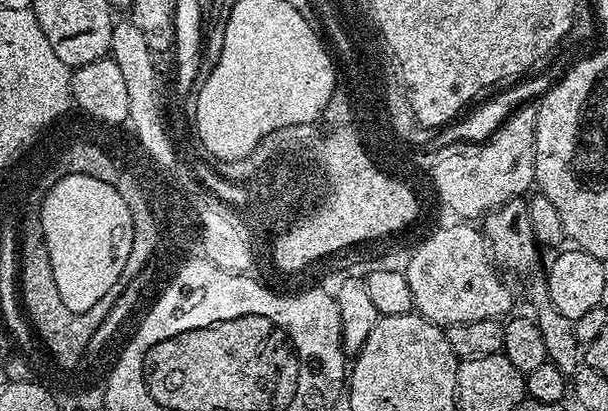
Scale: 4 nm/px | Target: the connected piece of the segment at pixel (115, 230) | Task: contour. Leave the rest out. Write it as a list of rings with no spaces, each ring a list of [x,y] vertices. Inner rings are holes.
[[[65,176],[48,189],[40,215],[44,241],[52,262],[53,281],[63,307],[73,313],[93,309],[97,301],[108,298],[112,294],[110,291],[120,286],[121,269],[125,269],[125,261],[129,261],[129,253],[133,249],[133,217],[129,213],[129,205],[125,205],[125,197],[121,197],[113,185],[97,181],[97,177]]]

